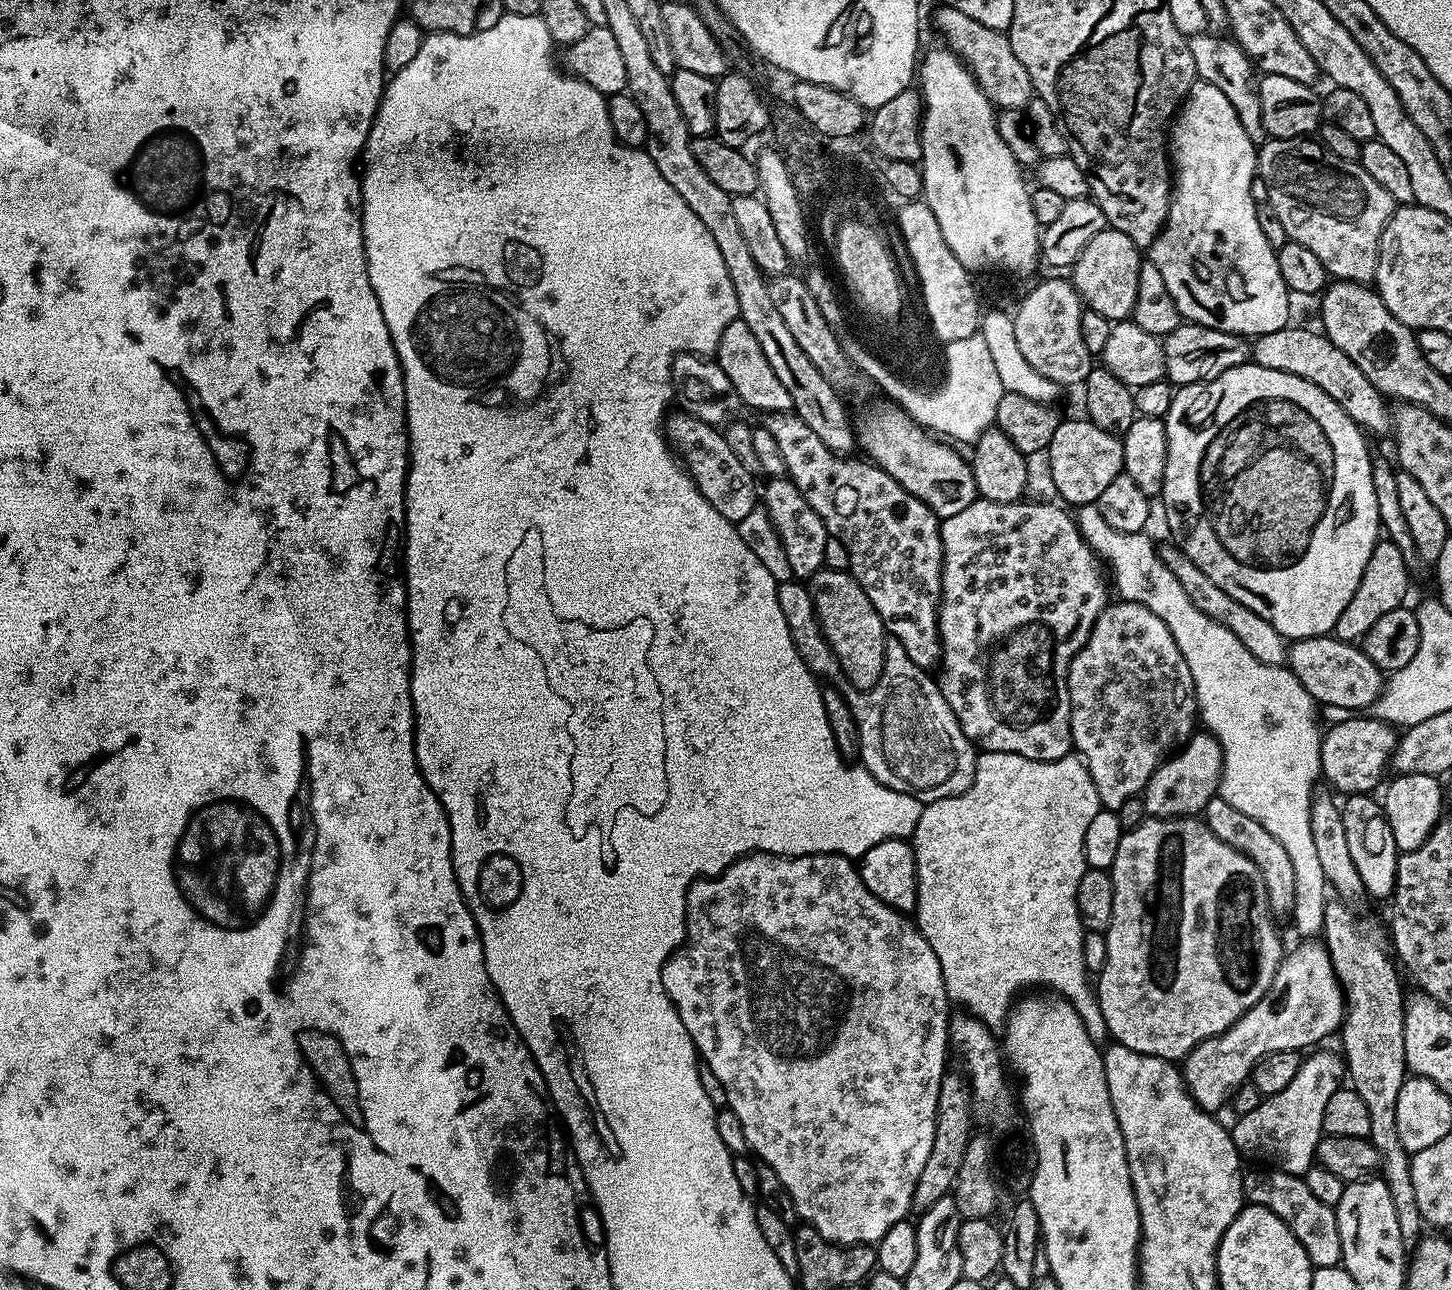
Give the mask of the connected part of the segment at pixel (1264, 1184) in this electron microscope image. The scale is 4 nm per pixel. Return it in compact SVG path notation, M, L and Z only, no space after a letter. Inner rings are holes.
M1275 1170L1260 1171L1264 1172L1243 1177L1247 1203L1266 1206L1266 1210L1278 1214L1278 1218L1282 1218L1282 1222L1290 1226L1294 1238L1302 1242L1302 1250L1306 1250L1313 1269L1337 1267L1343 1261L1344 1255L1342 1238L1338 1238L1336 1209L1326 1206L1326 1202L1318 1202L1318 1198L1310 1194L1310 1189L1306 1187L1306 1182L1301 1177Z

